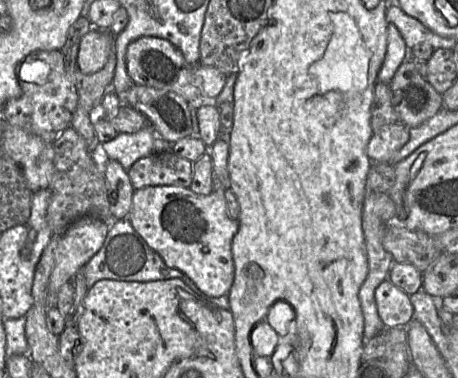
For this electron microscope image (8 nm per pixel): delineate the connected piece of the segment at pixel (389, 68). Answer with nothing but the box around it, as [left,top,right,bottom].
[378,23,410,84]

